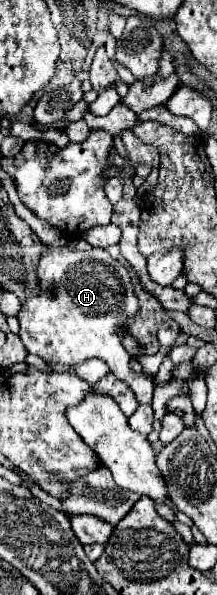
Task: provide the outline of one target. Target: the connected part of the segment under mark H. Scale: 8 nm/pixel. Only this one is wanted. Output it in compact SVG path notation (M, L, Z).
M48 247L38 263L38 279L40 291L26 299L18 315L18 335L26 351L60 365L78 365L98 357L118 379L130 385L140 403L150 405L154 385L148 377L130 369L130 355L116 333L120 327L128 327L138 311L138 297L134 295L128 269L104 249L70 251L68 247Z

